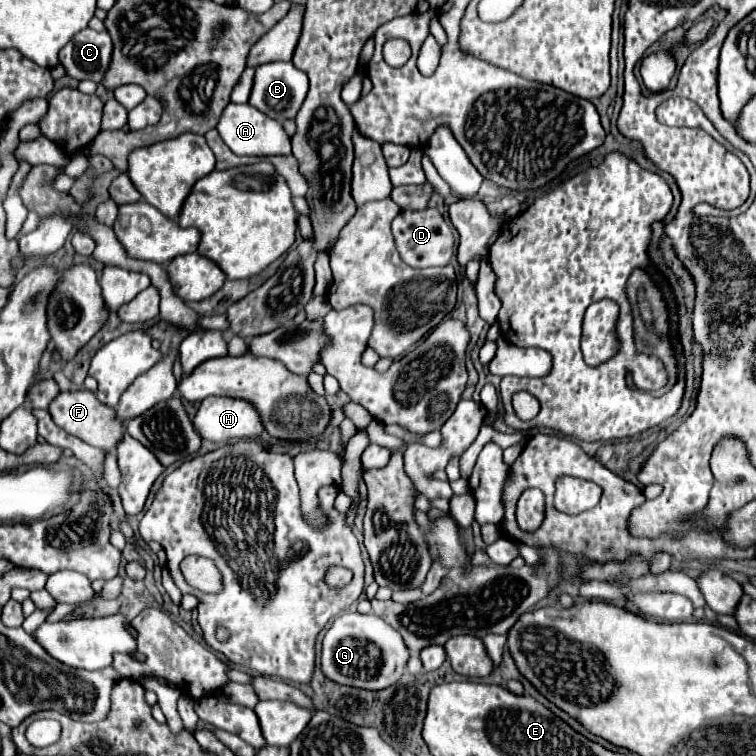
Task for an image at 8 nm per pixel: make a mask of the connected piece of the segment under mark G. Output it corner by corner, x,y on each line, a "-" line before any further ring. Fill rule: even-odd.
344,612
334,620
332,628
324,636
320,666
326,678
342,686
354,686
364,690
384,690
400,680
406,668
408,656
410,652
402,642
400,634
396,634
396,630
390,628
382,618
374,614

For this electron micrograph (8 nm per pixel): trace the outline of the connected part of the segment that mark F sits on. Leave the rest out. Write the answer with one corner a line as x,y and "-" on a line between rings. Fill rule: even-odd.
68,390
68,392
60,392
58,398
54,398
54,402
50,402
48,412
52,414
54,422
64,428
68,434
78,436
80,440
84,440
90,446
96,446
100,450
114,450
118,440
122,438
122,422
116,420
116,410
98,402
98,398
94,396
94,392
88,390

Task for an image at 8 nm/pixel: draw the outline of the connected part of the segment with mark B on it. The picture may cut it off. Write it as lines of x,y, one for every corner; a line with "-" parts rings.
268,62
256,68
250,104
274,120
286,120
296,116
306,98
306,92
308,92
308,78
302,70
294,68
292,62

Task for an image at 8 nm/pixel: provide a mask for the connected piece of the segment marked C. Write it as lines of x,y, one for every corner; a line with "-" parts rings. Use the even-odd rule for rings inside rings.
86,28
74,34
58,56
70,78
100,82
110,64
112,40
108,32

